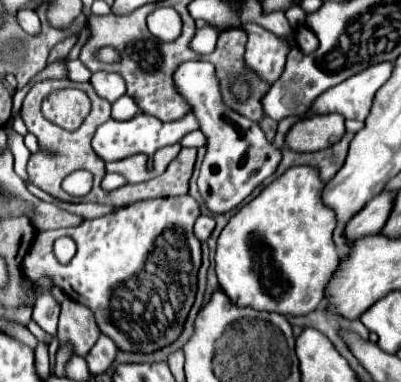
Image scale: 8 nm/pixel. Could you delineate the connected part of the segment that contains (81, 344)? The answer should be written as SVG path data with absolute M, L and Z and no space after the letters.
M71 298L65 299L60 306L57 337L59 347L65 343L73 345L73 353L85 357L99 337L99 329L90 309Z

